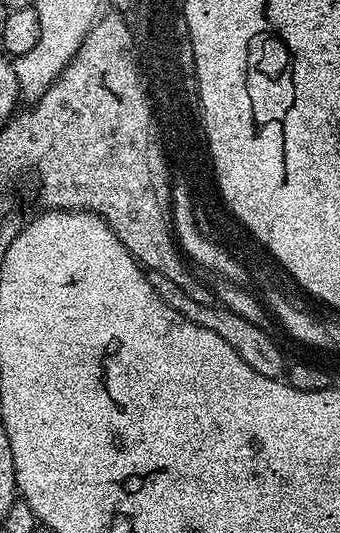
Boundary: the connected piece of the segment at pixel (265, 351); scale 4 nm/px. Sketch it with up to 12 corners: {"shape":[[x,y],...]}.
{"shape":[[149,272],[153,289],[187,322],[219,334],[272,380],[286,375],[268,331],[227,307],[200,304],[171,278]]}

